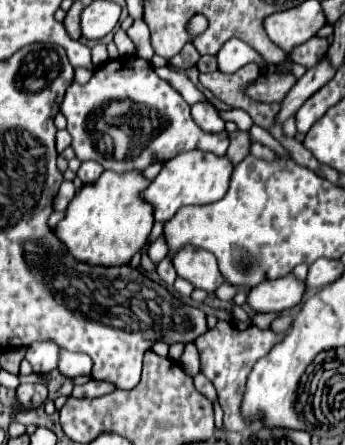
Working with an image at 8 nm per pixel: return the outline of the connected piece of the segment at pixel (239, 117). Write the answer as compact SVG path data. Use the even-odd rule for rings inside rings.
M230 110L230 112L220 112L220 116L224 118L224 120L234 120L236 124L238 124L238 128L242 128L244 132L248 132L252 126L254 126L254 122L252 122L252 118L244 112L244 110Z

